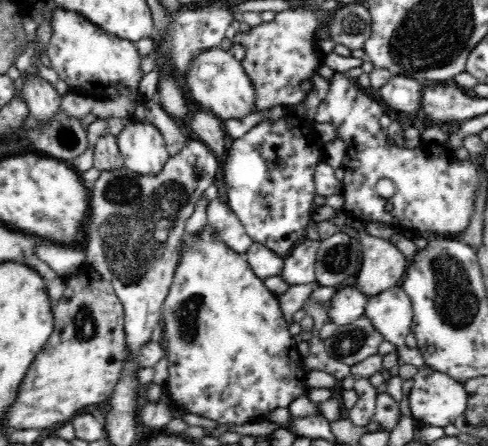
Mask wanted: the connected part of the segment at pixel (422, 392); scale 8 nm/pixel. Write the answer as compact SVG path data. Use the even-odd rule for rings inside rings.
M428 366L417 369L413 387L409 393L409 407L416 423L431 427L447 427L454 424L467 407L469 395L461 382L452 379L448 374Z

